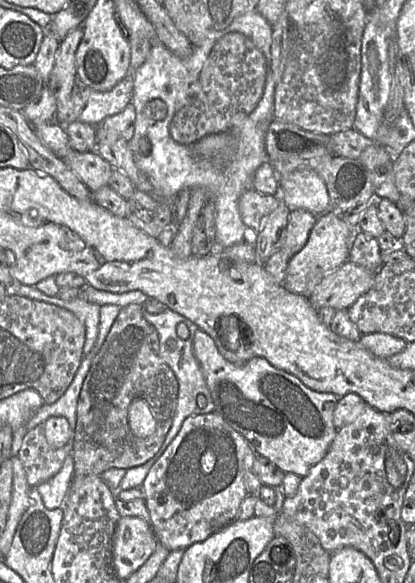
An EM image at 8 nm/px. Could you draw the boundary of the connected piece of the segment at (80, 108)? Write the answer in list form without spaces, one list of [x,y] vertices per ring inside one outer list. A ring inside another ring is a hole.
[[[133,71],[106,92],[92,89],[76,75],[71,91],[67,124],[81,121],[93,126],[99,125],[132,102],[133,88]]]

